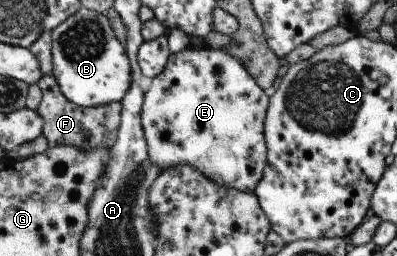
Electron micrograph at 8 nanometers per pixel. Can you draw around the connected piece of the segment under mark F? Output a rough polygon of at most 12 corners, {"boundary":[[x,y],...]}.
{"boundary":[[53,75],[37,84],[50,148],[115,144],[120,102],[83,108]]}

